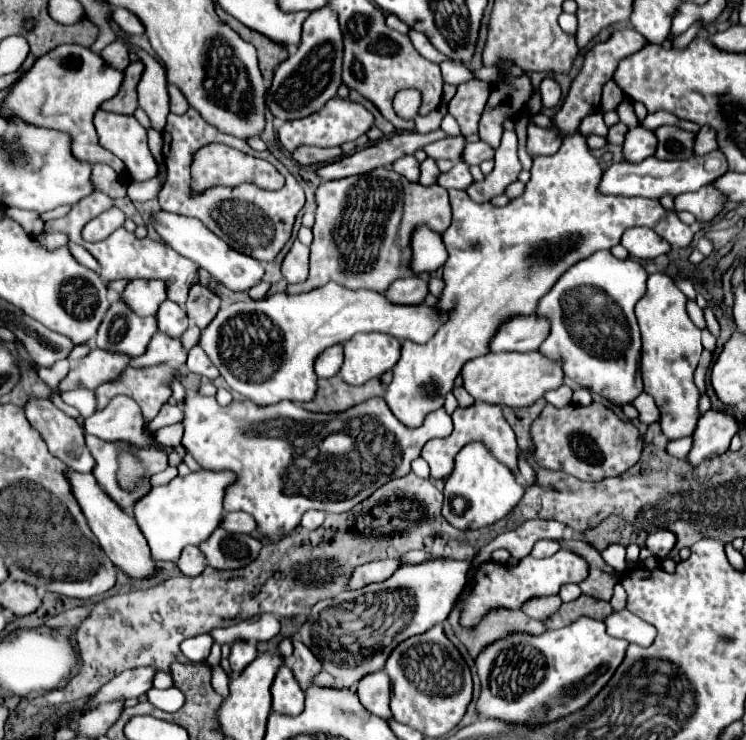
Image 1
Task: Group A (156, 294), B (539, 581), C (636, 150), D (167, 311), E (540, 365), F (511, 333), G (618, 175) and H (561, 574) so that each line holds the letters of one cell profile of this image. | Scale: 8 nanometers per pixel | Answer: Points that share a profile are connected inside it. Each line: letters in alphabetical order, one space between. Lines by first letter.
A
B H
C
D
E
F
G

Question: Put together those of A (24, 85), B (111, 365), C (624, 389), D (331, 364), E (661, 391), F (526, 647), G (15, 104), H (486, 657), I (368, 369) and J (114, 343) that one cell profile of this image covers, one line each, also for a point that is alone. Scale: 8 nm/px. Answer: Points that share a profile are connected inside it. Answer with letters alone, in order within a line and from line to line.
A G
B
C
D
E
F H
I
J

